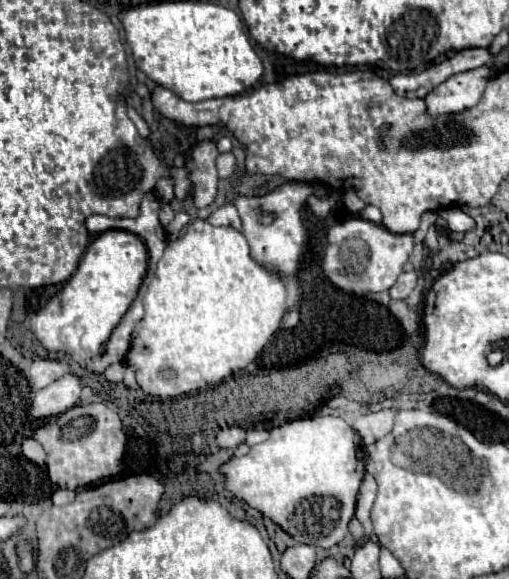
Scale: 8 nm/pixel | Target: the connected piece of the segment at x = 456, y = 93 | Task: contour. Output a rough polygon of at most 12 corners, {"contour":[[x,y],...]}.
{"contour":[[489,66],[459,72],[433,88],[433,114],[463,112],[481,100]]}

